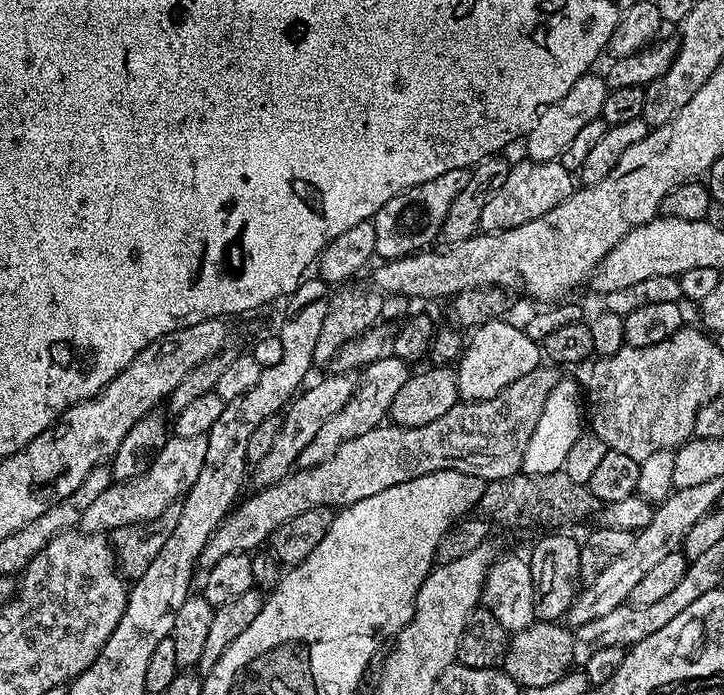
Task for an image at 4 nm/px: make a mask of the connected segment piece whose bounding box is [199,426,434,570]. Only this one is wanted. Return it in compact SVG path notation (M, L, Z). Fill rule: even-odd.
M381 426L346 442L329 460L322 461L318 466L293 471L291 476L277 484L253 491L253 496L230 512L210 542L206 542L199 567L204 570L212 568L218 558L226 558L235 552L256 552L265 542L271 541L276 531L290 522L290 518L298 518L298 514L306 514L306 510L339 510L354 502L362 502L362 498L382 494L382 490L390 490L390 486L422 478L428 474L430 466L434 466L434 460L424 460L422 454L432 452L432 446L428 444L432 444L432 428L416 432L413 428Z

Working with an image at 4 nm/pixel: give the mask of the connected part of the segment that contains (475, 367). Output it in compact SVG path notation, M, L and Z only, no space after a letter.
M499 318L488 321L476 326L471 333L472 340L470 336L454 368L461 401L492 400L499 392L518 382L518 378L541 367L541 345L531 341L519 323L511 324L509 320Z

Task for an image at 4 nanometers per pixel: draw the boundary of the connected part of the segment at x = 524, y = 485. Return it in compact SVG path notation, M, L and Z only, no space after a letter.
M561 470L559 472L554 472L546 474L545 476L530 476L525 474L517 474L515 476L507 476L501 480L489 480L484 485L484 493L482 498L477 502L475 506L475 511L479 513L481 517L485 520L491 522L493 525L501 524L504 528L528 528L531 524L564 524L567 520L584 520L587 516L592 516L595 514L597 508L598 512L598 501L594 498L594 494L583 484L574 482L569 478L565 471Z

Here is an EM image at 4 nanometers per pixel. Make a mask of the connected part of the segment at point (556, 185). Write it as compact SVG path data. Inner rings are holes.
M559 160L534 164L513 163L506 174L506 182L497 186L489 196L486 206L482 206L480 232L505 232L514 226L526 226L526 222L534 222L534 218L542 218L542 214L550 214L554 206L566 202L574 191L573 173Z

